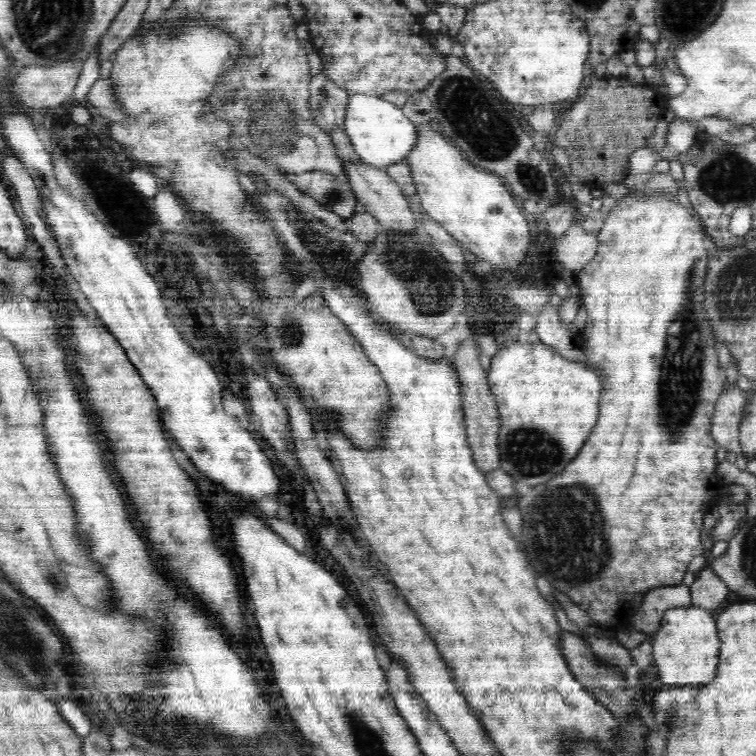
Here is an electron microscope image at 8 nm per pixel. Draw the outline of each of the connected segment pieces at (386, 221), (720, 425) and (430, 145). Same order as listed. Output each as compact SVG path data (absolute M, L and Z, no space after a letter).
M343 162L347 183L351 186L353 195L358 202L362 202L365 212L371 214L380 224L382 230L392 230L396 233L411 233L420 226L419 220L410 211L407 197L401 188L383 170L370 166L368 163Z
M725 388L724 394L720 396L716 406L716 413L713 416L711 423L711 432L714 441L718 442L718 447L724 448L727 452L741 452L741 445L739 439L740 420L746 408L747 400L744 398L744 390L738 388Z
M433 128L418 130L416 147L406 155L403 162L408 163L410 172L412 172L416 193L420 196L423 210L436 222L439 222L458 242L462 242L460 246L472 250L478 258L490 262L498 272L518 268L520 264L524 264L524 258L528 260L528 252L526 252L528 240L530 240L528 222L526 222L524 214L518 210L518 206L514 204L512 194L508 192L508 188L502 184L502 180L496 174L484 172L480 168L476 170L460 154L460 150L456 146L452 146Z

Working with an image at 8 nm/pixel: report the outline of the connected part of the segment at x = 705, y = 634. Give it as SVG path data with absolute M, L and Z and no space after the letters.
M692 604L665 612L658 630L650 636L654 666L659 673L659 685L706 684L714 678L721 650L721 640L716 634L718 630L714 622L716 620L709 610L694 607Z

